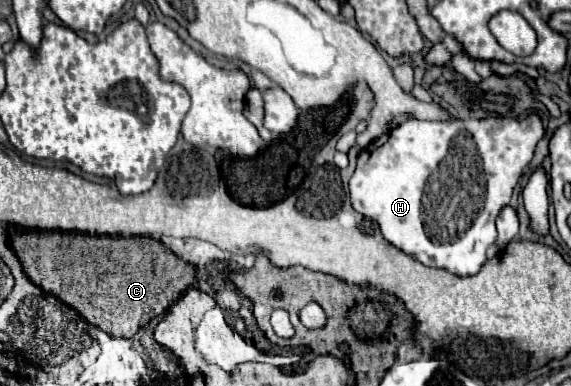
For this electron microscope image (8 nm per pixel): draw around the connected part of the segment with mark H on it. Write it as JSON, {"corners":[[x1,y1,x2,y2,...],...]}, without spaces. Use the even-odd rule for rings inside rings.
{"corners":[[528,112,524,118,406,120,360,152,356,170,350,178,352,206,360,214,376,220,390,244,422,260,422,264,446,268,458,276,472,276,496,244,496,216,502,206,510,202,512,190,522,170,530,164,542,136,544,126,538,112],[446,180,454,184,454,200,452,192,446,190]]}

